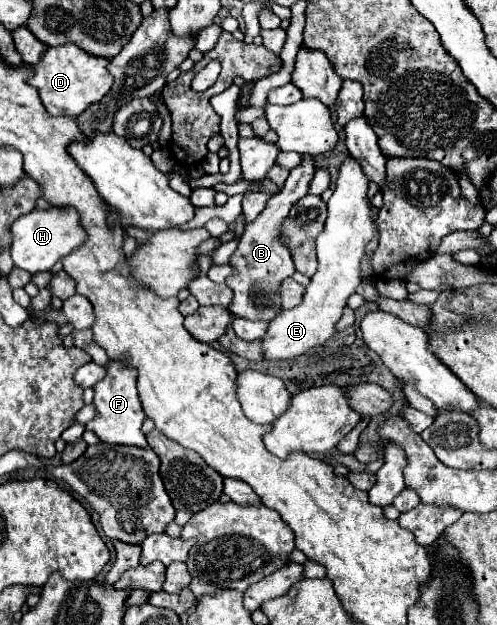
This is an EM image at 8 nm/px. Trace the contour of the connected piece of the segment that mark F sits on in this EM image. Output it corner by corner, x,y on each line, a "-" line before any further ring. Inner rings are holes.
111,360
107,362
107,374
101,382
95,384
95,412
97,416
85,424
87,430
93,430
99,440
107,442
107,444
131,444
131,446
149,446
141,426
145,420
143,414
143,406
139,400
139,392
137,392
137,372
133,368
129,368
123,360

